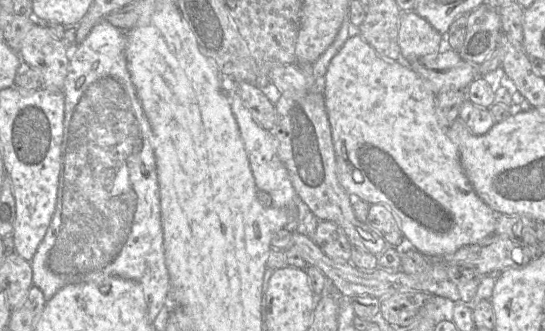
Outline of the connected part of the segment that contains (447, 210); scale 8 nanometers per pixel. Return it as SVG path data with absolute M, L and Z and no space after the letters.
M361 35L349 37L329 63L322 93L331 126L337 163L337 177L341 186L351 197L358 196L369 204L383 204L387 206L397 217L404 238L419 252L429 258L440 258L453 254L463 246L477 243L494 234L496 213L476 194L465 175L457 146L447 135L448 127L443 127L438 121L435 108L436 94L409 65L402 60L393 60L378 54Z

